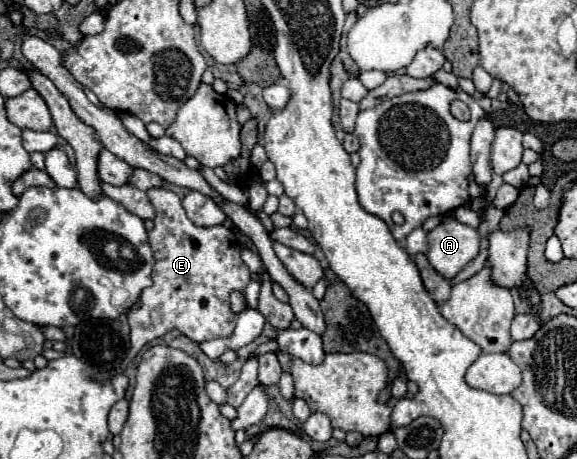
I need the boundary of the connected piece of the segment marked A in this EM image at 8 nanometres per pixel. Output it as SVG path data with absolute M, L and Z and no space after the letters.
M445 218L437 228L427 234L429 252L427 258L431 266L451 280L459 270L463 270L477 254L481 236L475 228L461 224L459 220Z

